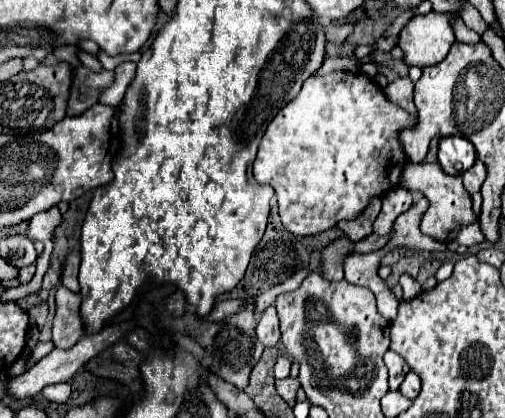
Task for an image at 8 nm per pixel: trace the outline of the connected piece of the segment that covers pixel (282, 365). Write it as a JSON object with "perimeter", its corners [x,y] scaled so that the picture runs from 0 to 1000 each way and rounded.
{"perimeter":[[[552,849],[549,864],[545,864],[545,878],[541,878],[545,907],[564,907],[564,902],[572,902],[572,883],[576,883],[576,859],[564,854],[564,849]]]}

